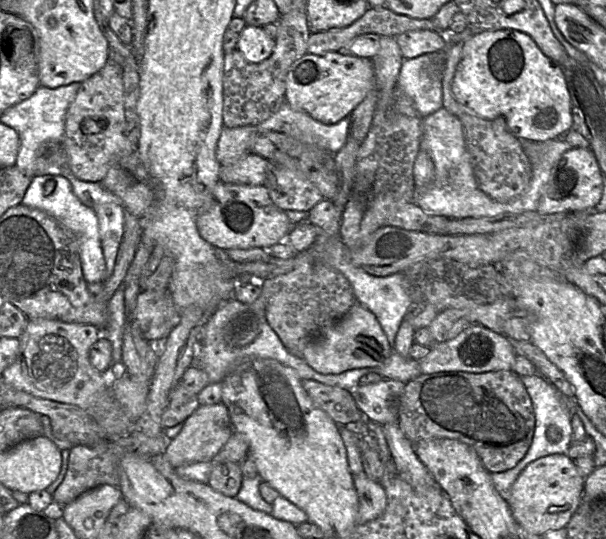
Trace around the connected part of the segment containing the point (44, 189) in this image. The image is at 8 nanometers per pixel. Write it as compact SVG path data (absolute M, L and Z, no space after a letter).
M60 175L34 177L28 185L22 204L41 209L61 221L75 236L78 243L81 267L85 281L104 282L107 278L106 263L101 247L99 224L93 208L82 203L77 194L77 186Z

